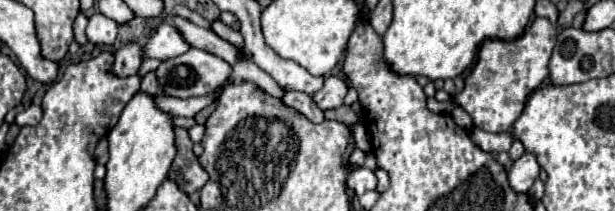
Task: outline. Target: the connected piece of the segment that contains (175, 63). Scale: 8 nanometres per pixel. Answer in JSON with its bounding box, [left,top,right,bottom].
[156,49,232,97]

